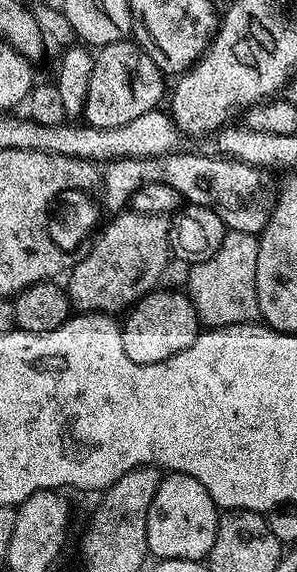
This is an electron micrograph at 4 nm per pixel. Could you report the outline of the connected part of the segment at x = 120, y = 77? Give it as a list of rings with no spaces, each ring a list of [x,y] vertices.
[[[125,39],[100,47],[94,55],[84,121],[95,128],[119,128],[131,124],[131,120],[143,116],[143,112],[158,109],[164,101],[167,86],[165,90],[163,81],[164,74],[136,41]]]

